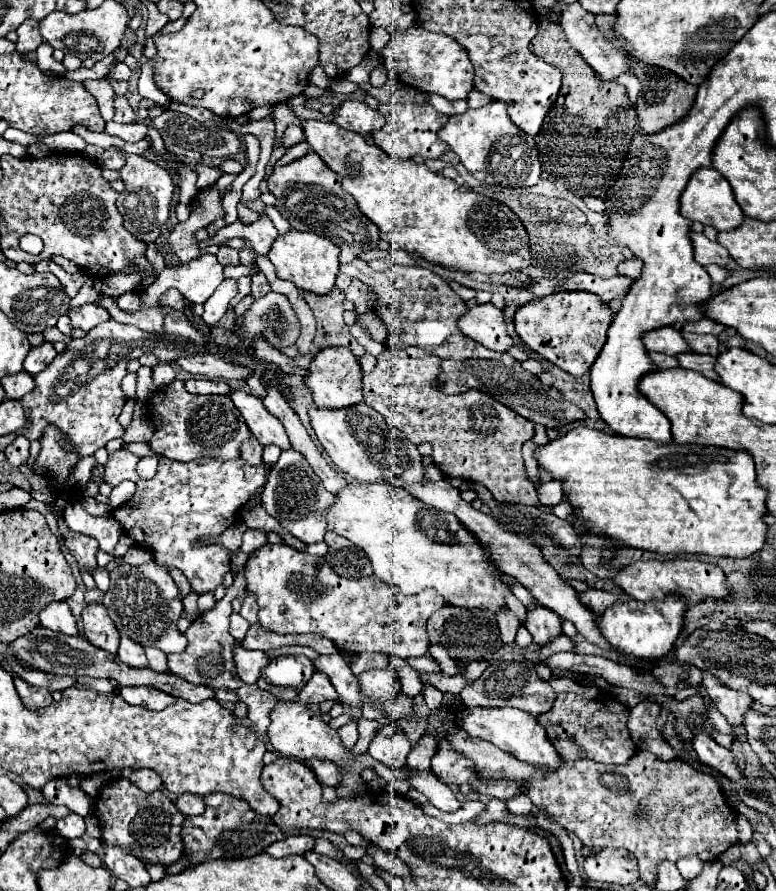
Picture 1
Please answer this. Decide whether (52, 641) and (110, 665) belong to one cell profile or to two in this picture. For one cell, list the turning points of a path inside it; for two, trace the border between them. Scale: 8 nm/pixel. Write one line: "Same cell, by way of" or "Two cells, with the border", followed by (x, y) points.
Same cell, by way of (80, 655)

